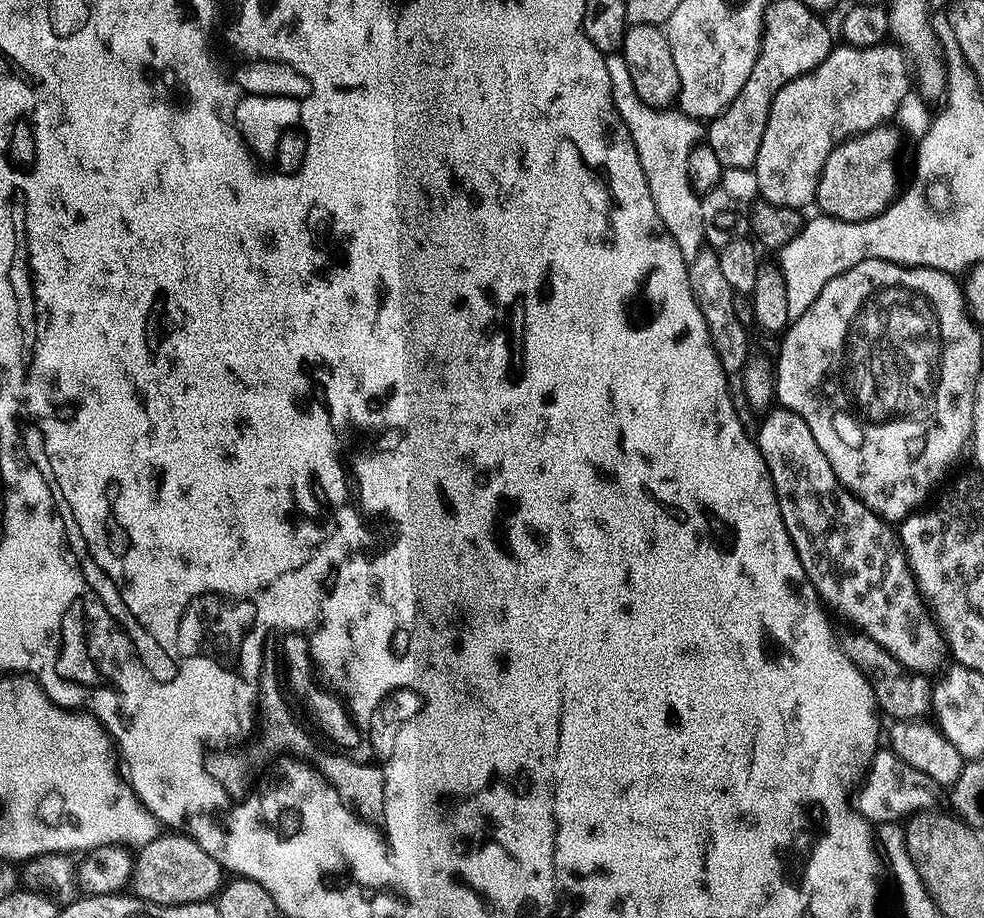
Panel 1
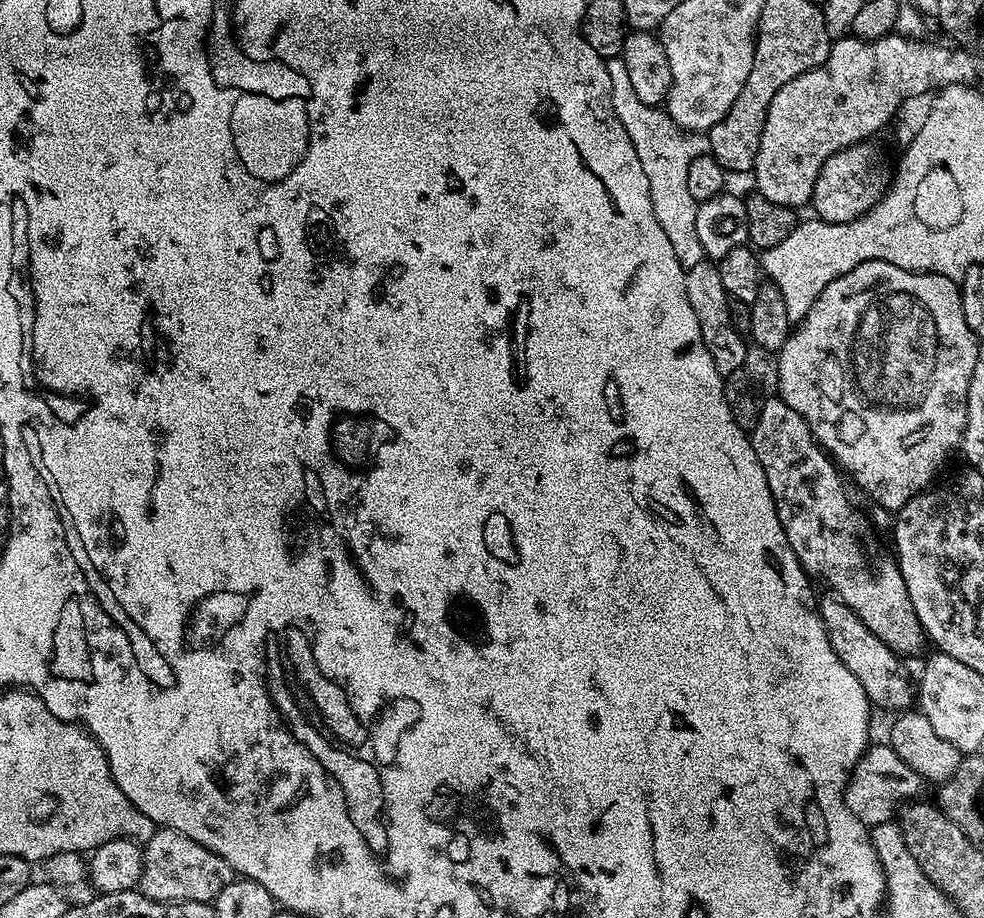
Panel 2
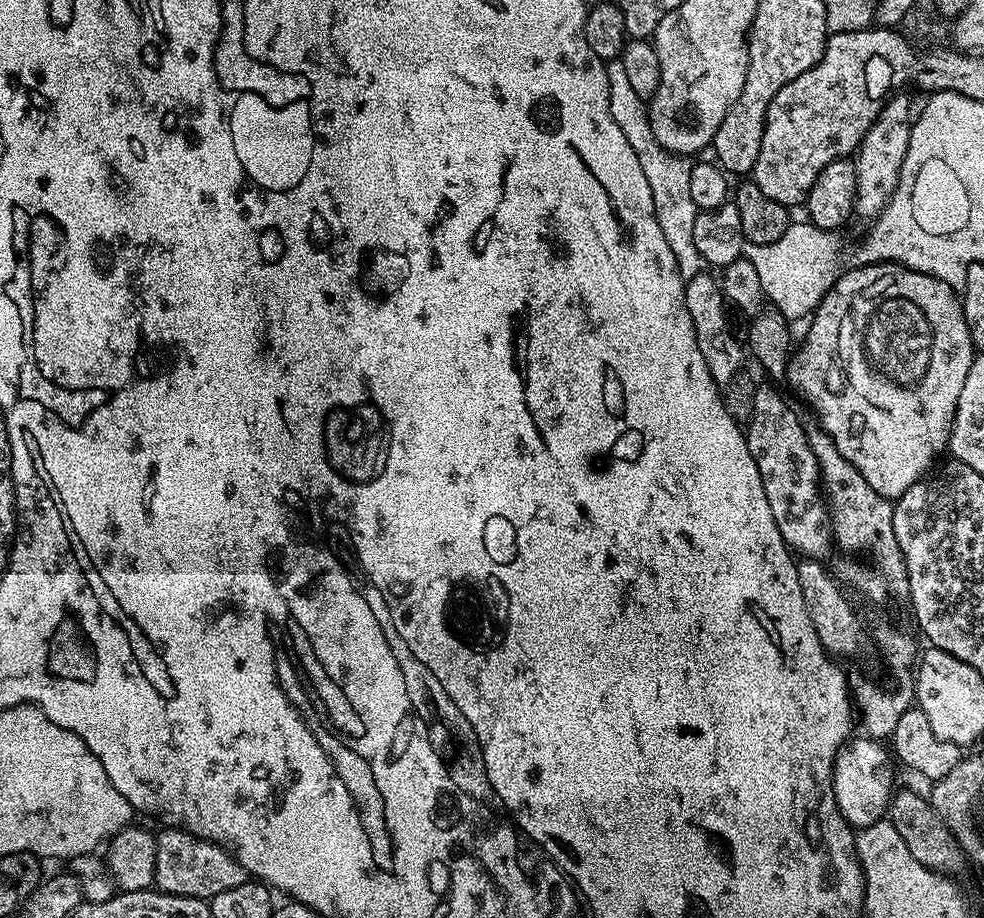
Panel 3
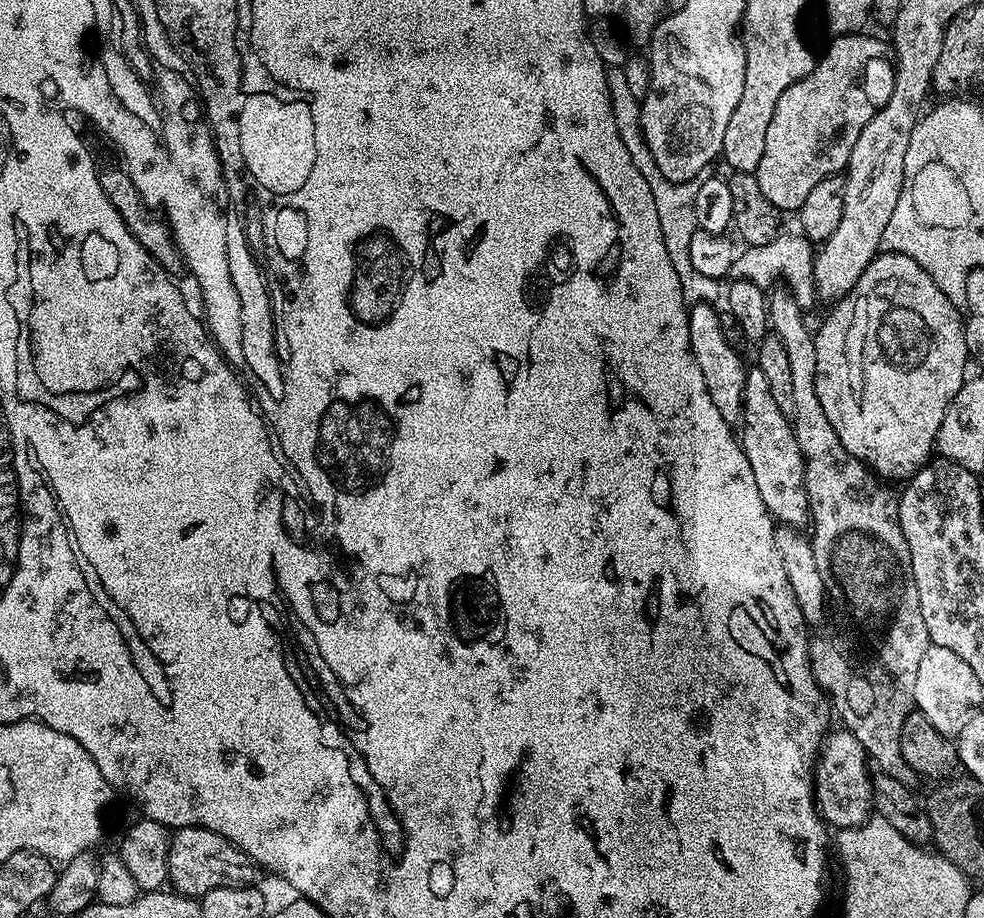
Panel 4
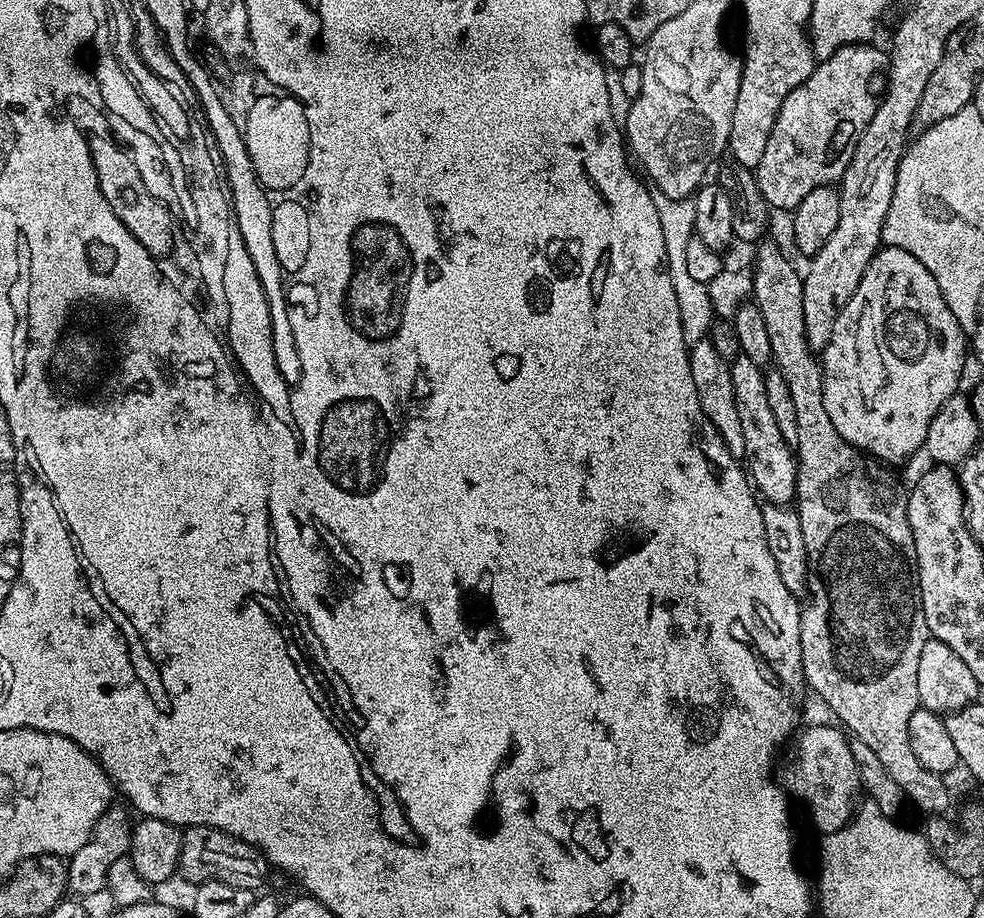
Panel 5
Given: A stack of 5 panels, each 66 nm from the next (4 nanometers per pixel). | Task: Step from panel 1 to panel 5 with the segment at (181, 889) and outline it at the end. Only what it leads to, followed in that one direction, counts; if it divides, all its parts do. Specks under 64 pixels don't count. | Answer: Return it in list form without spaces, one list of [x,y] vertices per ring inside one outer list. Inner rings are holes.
[[[193,824],[183,829],[179,875],[184,875],[192,886],[204,884],[208,880],[226,882],[230,886],[260,890],[264,879],[270,873],[266,857],[257,848],[234,838],[217,828]]]

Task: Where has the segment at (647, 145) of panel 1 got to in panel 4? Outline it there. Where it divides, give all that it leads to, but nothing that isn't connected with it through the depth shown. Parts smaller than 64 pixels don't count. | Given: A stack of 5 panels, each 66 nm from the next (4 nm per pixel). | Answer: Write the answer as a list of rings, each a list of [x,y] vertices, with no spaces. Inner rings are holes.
[[[623,70],[608,72],[608,89],[614,110],[614,126],[618,126],[618,134],[622,138],[626,150],[630,150],[630,158],[634,162],[634,166],[638,166],[642,178],[646,178],[646,186],[650,186],[650,194],[654,194],[654,206],[658,209],[658,226],[662,226],[662,242],[666,242],[666,254],[670,254],[670,262],[674,262],[678,282],[682,282],[682,294],[685,301],[711,301],[713,299],[711,296],[718,288],[717,281],[698,274],[698,270],[694,270],[694,266],[690,263],[690,238],[694,238],[694,234],[698,230],[694,218],[696,184],[692,182],[675,184],[672,180],[664,177],[662,170],[658,170],[642,134],[640,100],[634,94],[630,94],[630,86],[626,83],[626,74]]]

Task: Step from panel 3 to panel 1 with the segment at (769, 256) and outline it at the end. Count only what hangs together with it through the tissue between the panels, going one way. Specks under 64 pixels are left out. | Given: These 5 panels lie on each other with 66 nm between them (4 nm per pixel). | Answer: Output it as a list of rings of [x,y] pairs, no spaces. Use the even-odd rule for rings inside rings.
[[[816,214],[805,223],[803,230],[787,246],[779,249],[778,263],[786,278],[788,302],[793,309],[800,310],[812,303],[822,288],[832,279],[854,266],[868,260],[868,240],[864,240],[864,220],[846,222],[832,216]]]

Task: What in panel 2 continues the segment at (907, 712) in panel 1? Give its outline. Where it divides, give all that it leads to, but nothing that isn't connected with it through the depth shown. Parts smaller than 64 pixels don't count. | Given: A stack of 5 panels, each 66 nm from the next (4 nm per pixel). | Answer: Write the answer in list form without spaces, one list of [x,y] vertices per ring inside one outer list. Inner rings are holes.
[[[831,594],[825,596],[825,600],[823,597],[819,601],[818,607],[824,629],[830,638],[830,646],[834,646],[834,654],[838,654],[838,658],[842,658],[842,664],[850,670],[850,674],[854,674],[854,678],[862,682],[862,690],[866,690],[869,701],[877,709],[889,708],[892,714],[909,711],[917,703],[918,688],[913,677],[911,680],[904,669],[905,661],[893,652],[890,646],[886,646],[886,642],[882,642],[878,634],[870,631],[850,610],[850,606],[846,606]]]

